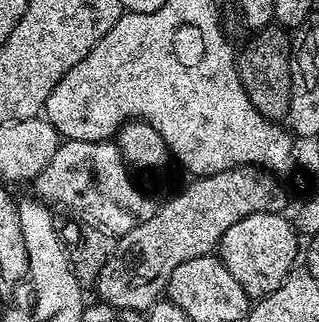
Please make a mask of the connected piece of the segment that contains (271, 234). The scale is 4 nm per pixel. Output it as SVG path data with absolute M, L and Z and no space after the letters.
M283 212L246 215L246 219L238 219L238 223L222 235L218 256L249 299L259 299L270 295L270 291L278 291L290 271L297 268L302 241L299 241L295 224L284 216Z

